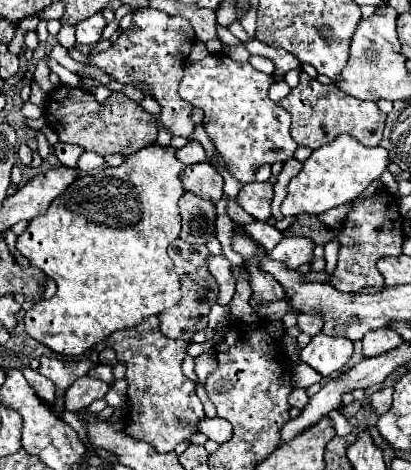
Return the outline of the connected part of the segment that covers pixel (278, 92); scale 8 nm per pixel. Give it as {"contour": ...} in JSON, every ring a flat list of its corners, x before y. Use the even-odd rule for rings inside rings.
{"contour":[[284,80,279,82,274,82,268,92,268,95,271,100,275,101,276,103,279,102,281,99,285,98,291,89,286,84]]}

